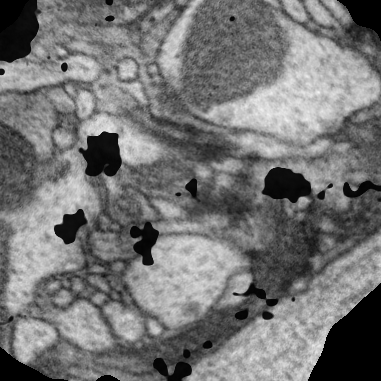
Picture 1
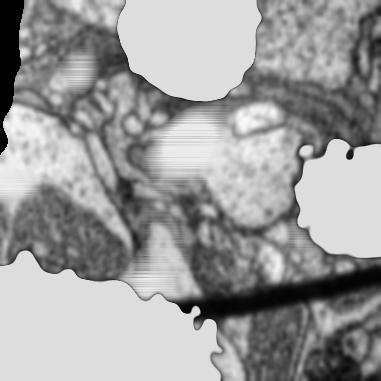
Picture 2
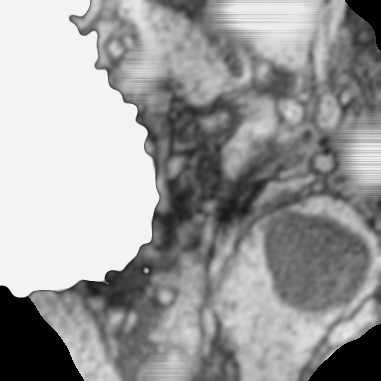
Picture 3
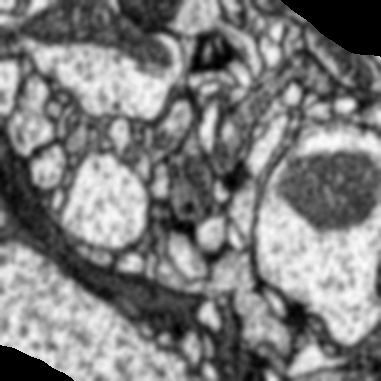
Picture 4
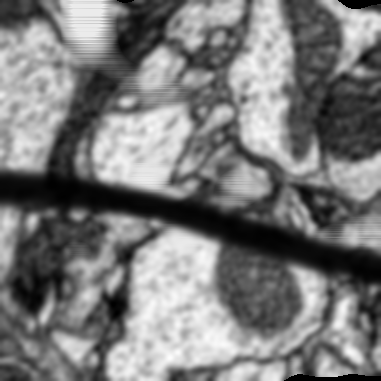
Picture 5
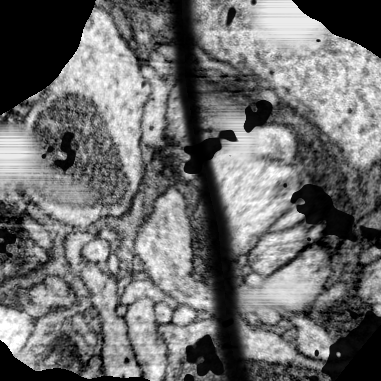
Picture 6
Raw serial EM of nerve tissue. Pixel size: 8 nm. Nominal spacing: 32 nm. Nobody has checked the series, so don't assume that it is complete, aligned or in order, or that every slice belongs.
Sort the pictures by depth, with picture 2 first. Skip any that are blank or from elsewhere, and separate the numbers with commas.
2, 6, 1, 3, 4, 5

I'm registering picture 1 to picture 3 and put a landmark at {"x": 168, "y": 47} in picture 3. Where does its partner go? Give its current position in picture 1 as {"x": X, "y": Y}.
{"x": 47, "y": 248}

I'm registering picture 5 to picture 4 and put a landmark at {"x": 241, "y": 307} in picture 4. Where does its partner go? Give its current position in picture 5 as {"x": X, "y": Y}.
{"x": 100, "y": 239}

